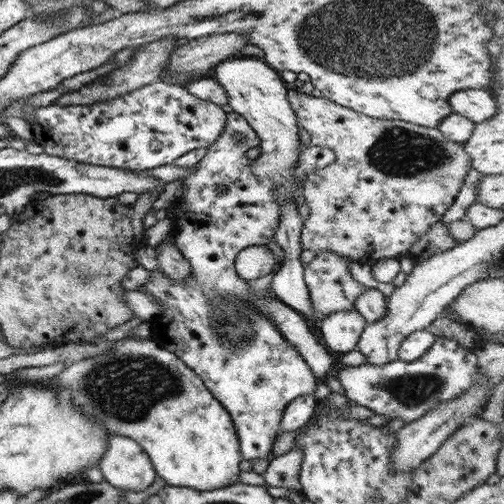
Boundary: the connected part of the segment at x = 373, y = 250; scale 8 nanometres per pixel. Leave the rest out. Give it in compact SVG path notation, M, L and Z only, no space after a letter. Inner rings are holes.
M293 88L288 89L287 100L291 109L293 109L293 113L295 113L298 126L302 126L309 133L310 146L325 146L325 148L332 150L334 154L331 164L311 171L305 177L305 182L303 182L301 198L302 202L305 202L307 207L309 207L309 216L302 222L302 228L300 229L298 246L301 247L301 250L312 250L316 253L317 251L329 249L329 251L333 251L337 255L349 257L353 262L356 262L359 258L369 258L369 260L376 261L383 258L398 258L400 254L403 254L403 252L409 249L429 229L431 224L434 224L434 222L439 221L443 217L450 204L453 203L457 191L461 188L467 170L471 168L469 155L463 149L464 143L453 142L445 138L445 135L441 134L441 131L436 128L417 126L410 122L403 122L402 120L379 120L371 118L345 108L345 106L335 104L335 102L331 102L327 98L313 97L309 94L297 92Z

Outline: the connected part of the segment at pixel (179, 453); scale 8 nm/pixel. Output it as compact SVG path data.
M130 334L114 342L109 353L71 362L54 377L54 388L67 390L71 402L99 418L109 432L133 438L147 453L157 479L169 487L211 491L239 480L242 458L229 413L195 372L152 341Z

